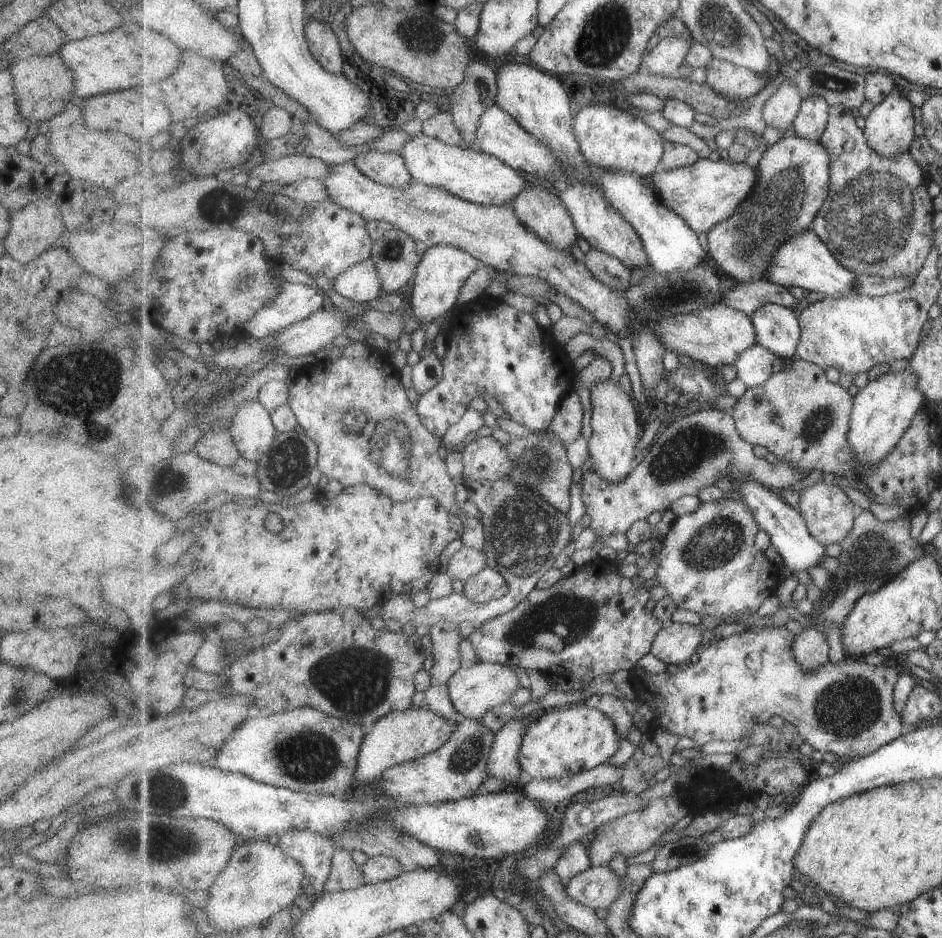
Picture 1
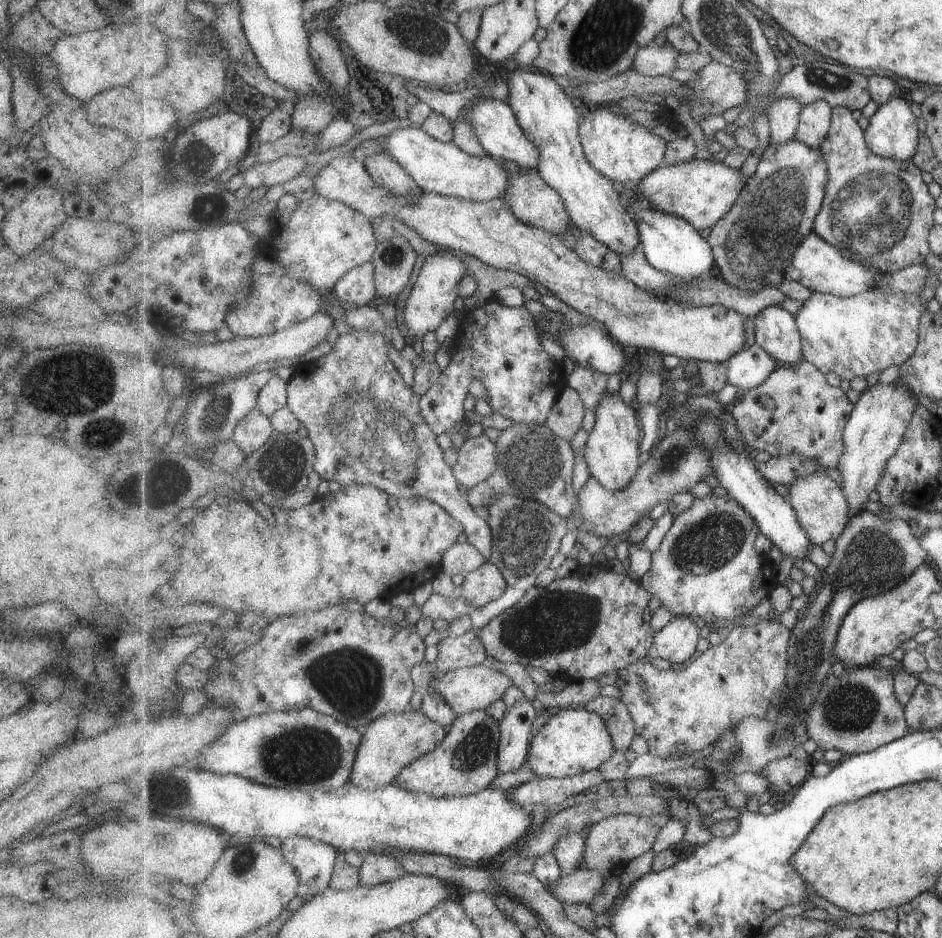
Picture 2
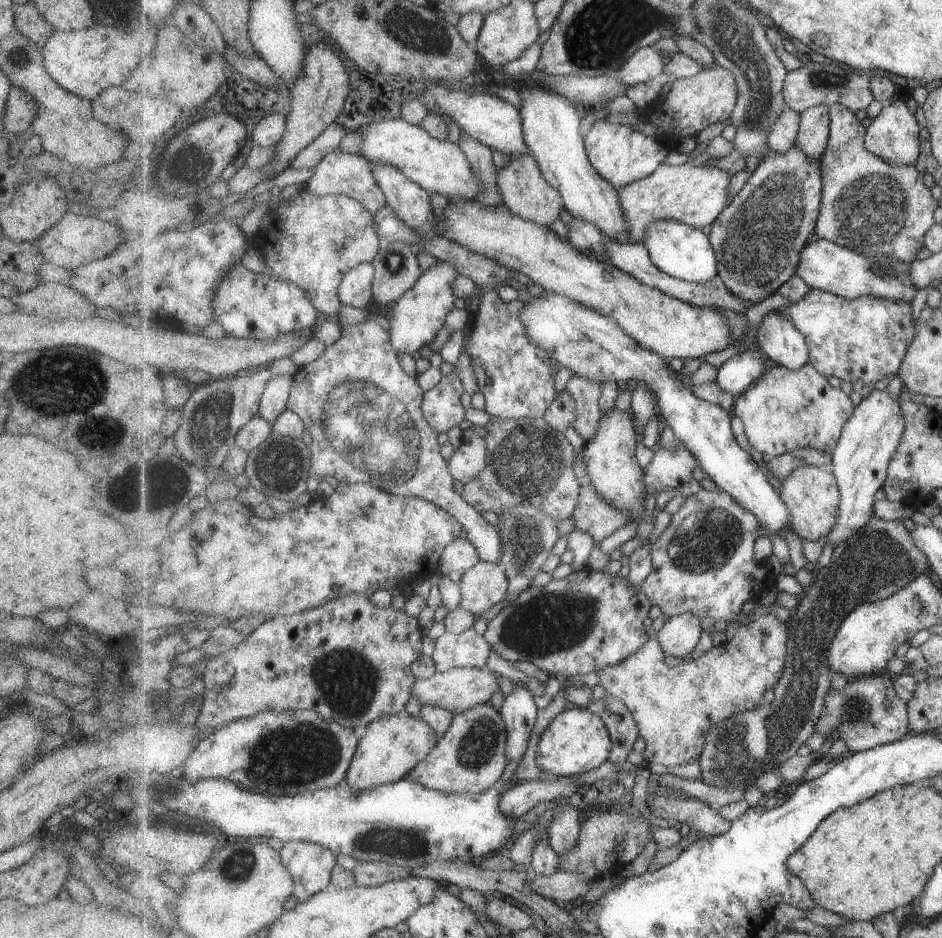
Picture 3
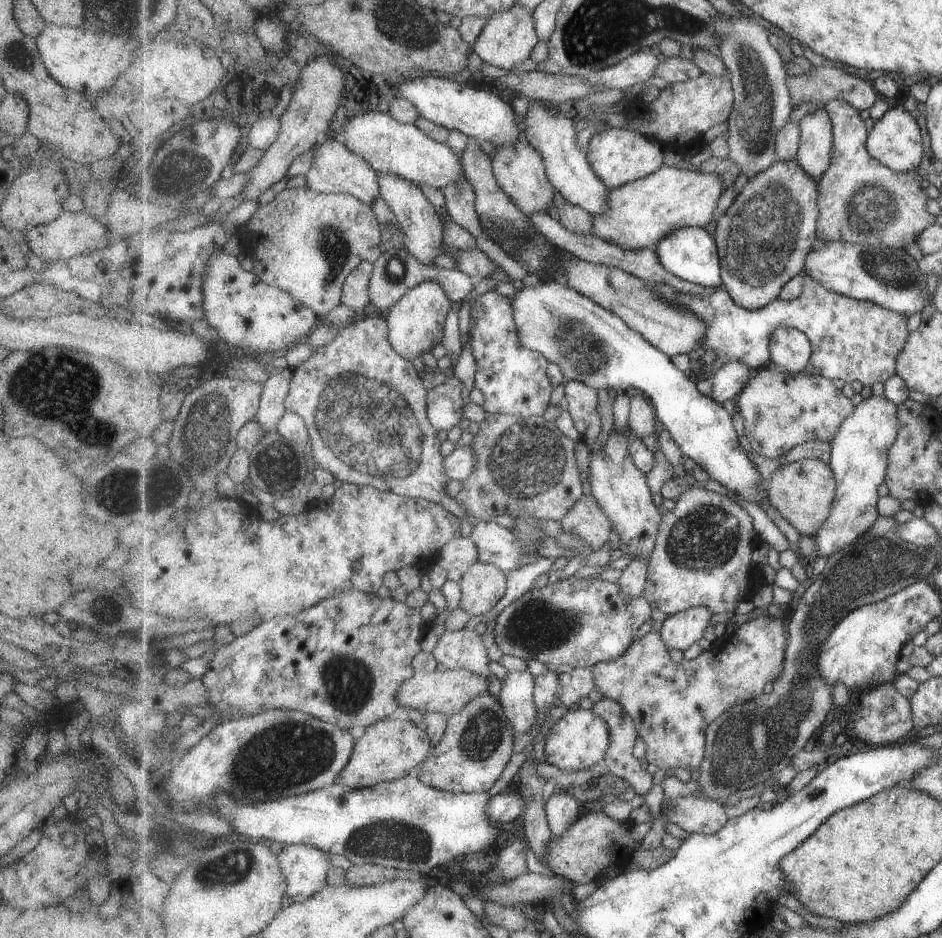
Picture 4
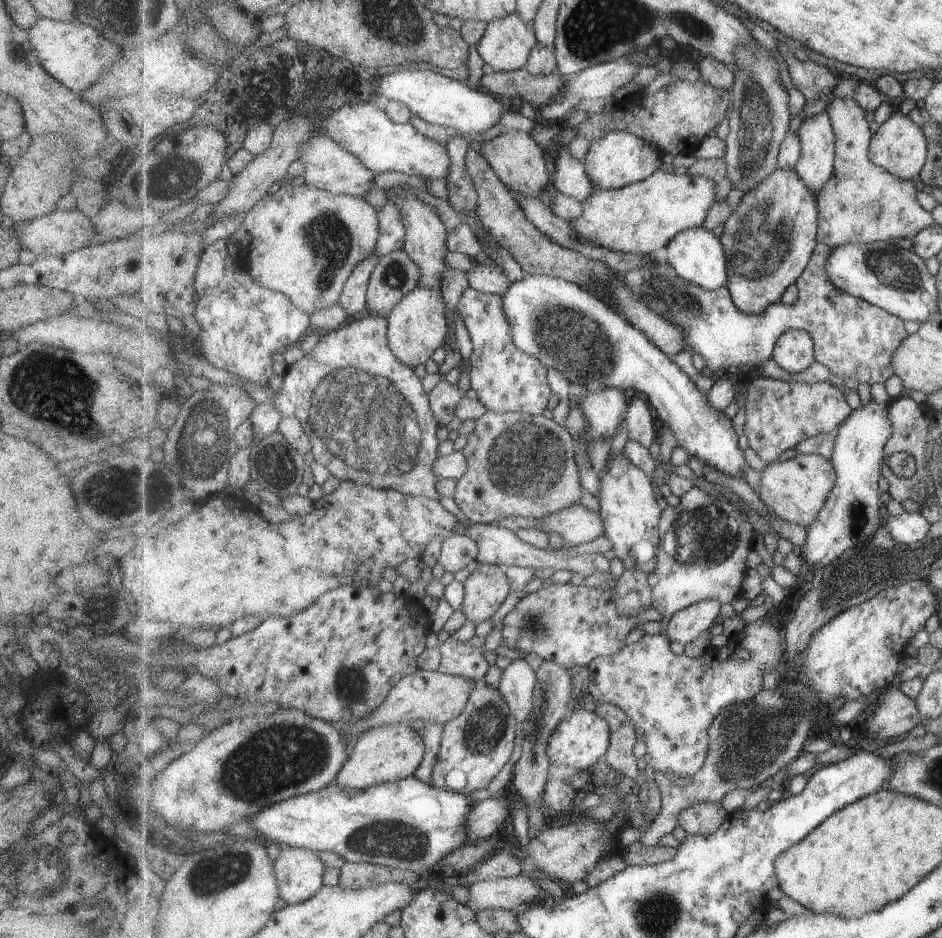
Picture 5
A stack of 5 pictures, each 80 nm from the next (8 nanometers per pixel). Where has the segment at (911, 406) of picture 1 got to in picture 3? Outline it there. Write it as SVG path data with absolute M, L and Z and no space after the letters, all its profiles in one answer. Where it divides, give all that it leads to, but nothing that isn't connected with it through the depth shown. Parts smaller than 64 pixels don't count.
M874 390L862 400L853 417L847 420L842 438L833 450L830 469L838 479L841 500L839 500L838 522L824 541L839 546L853 538L873 518L873 506L877 492L884 487L888 478L891 458L894 458L906 430L906 418L902 410L902 399L894 398L888 391Z

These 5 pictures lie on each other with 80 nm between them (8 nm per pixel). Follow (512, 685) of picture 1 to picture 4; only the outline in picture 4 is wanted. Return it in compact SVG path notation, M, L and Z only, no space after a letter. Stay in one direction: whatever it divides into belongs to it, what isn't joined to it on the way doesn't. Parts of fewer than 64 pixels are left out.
M456 668L450 671L435 671L434 673L416 673L399 689L398 701L402 707L417 709L421 714L440 712L452 717L459 714L474 698L490 690L490 680L485 675Z

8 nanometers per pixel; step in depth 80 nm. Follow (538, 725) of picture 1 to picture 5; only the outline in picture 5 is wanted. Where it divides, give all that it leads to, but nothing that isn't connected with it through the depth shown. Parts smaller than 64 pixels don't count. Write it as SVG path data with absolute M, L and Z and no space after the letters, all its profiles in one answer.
M579 709L571 712L557 725L551 735L548 746L549 758L553 765L572 766L578 772L588 772L591 764L595 764L610 749L610 722L595 711Z

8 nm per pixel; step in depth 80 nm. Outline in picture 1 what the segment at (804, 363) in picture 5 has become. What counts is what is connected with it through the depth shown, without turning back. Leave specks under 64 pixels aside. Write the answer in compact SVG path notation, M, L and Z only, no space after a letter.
M777 303L760 306L752 315L758 343L785 360L796 356L802 337L799 313Z

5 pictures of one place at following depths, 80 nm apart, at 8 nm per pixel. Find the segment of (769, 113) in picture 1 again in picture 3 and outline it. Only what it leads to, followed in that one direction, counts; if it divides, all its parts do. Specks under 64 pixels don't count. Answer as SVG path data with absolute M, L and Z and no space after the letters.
M790 107L779 116L777 124L773 126L769 134L769 146L771 146L772 151L785 154L796 145L800 121L800 114L791 110Z

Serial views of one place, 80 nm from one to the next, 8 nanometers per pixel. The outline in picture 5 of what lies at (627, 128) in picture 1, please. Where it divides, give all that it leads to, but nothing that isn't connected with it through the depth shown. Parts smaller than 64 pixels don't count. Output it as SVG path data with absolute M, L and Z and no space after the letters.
M611 131L601 138L590 140L584 163L597 188L615 190L642 181L663 168L661 158L661 152L640 136L629 131Z

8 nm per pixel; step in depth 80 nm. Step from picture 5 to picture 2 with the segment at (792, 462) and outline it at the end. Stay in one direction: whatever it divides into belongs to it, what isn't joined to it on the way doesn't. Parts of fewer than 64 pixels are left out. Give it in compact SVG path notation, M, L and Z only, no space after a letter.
M821 469L821 472L813 472L807 478L799 478L795 484L789 486L786 499L795 510L798 523L803 526L811 543L815 545L825 544L827 540L831 539L837 540L850 521L849 502L845 498L845 493L842 492L839 479L826 469Z

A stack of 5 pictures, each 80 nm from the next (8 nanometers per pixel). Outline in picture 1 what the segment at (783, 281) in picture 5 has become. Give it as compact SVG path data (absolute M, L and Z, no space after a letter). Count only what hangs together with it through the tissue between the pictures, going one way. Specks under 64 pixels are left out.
M797 134L784 136L765 151L758 168L758 181L752 193L739 205L735 214L714 226L708 233L709 254L729 276L741 283L761 281L782 244L797 233L810 228L823 208L830 191L831 151L822 143Z

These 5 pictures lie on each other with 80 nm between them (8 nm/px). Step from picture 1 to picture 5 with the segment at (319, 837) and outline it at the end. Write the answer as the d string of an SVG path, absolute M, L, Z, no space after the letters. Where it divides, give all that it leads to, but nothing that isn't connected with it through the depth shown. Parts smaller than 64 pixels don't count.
M284 847L277 856L275 874L279 881L280 895L287 903L302 903L314 897L324 885L328 869L323 863L322 854L303 847Z

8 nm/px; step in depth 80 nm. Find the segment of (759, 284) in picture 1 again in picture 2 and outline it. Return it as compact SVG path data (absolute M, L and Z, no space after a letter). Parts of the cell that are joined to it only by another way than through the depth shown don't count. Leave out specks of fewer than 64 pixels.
M642 247L635 250L633 254L629 254L629 256L621 256L621 268L623 268L623 272L627 278L631 282L635 282L637 286L641 286L641 288L649 291L661 292L661 294L665 294L667 298L670 298L671 301L689 304L689 306L693 307L721 305L747 317L757 317L765 308L781 304L785 298L788 298L779 290L778 286L767 286L767 288L763 288L759 292L747 292L747 290L739 290L739 288L729 285L721 277L702 276L696 280L684 280L679 276L674 276L653 268Z

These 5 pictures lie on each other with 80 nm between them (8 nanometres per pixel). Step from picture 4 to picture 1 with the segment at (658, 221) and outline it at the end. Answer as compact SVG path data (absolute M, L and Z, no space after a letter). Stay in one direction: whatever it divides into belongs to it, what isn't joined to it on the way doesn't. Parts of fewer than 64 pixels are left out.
M701 157L692 165L655 172L652 184L665 206L682 216L695 232L708 233L720 222L731 218L739 205L750 196L757 184L758 168L745 163L733 162L730 157L719 159Z

